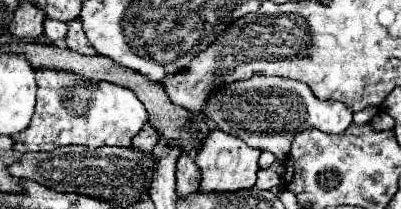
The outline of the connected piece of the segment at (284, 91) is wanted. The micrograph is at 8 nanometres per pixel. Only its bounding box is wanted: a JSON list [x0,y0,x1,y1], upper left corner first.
[203,75,353,161]

